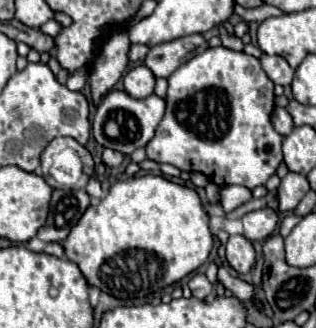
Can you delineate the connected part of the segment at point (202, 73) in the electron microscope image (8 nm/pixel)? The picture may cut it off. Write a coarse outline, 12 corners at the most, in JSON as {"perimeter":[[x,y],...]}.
{"perimeter":[[207,48],[169,76],[147,158],[221,188],[283,162],[257,58]]}

